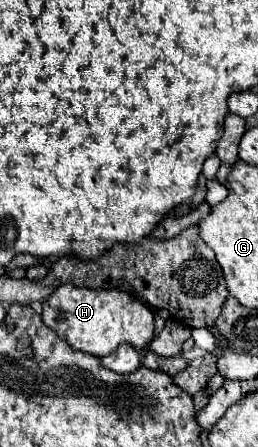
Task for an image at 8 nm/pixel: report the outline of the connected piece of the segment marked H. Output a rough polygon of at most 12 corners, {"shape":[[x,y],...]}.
{"shape":[[71,283],[41,319],[73,349],[143,349],[153,313],[119,289]]}

